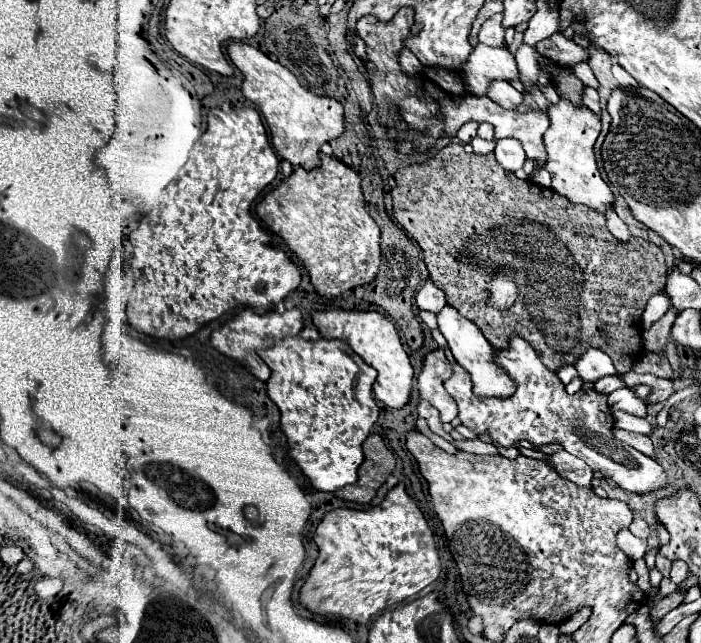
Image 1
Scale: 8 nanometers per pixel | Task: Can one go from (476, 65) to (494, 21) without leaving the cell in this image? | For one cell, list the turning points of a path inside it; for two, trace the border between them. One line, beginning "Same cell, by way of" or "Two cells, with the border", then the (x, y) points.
Two cells, with the border (480, 43), (494, 47), (506, 46)

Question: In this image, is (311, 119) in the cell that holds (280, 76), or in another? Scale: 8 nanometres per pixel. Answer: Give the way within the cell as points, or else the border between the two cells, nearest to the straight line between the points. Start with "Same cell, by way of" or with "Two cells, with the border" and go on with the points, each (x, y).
Same cell, by way of (304, 96)

